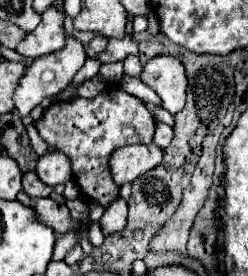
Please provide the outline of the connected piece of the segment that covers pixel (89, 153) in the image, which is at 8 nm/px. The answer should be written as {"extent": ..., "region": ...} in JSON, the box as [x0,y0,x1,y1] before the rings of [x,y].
{"extent":[36,83,154,207],"region":[[[108,83],[94,99],[74,97],[50,105],[36,123],[40,137],[70,159],[72,173],[80,185],[82,195],[98,201],[102,207],[108,207],[118,197],[118,187],[110,179],[108,169],[110,153],[132,143],[152,143],[154,127],[154,115],[150,109],[138,97],[126,93],[120,85],[114,83]]]}

